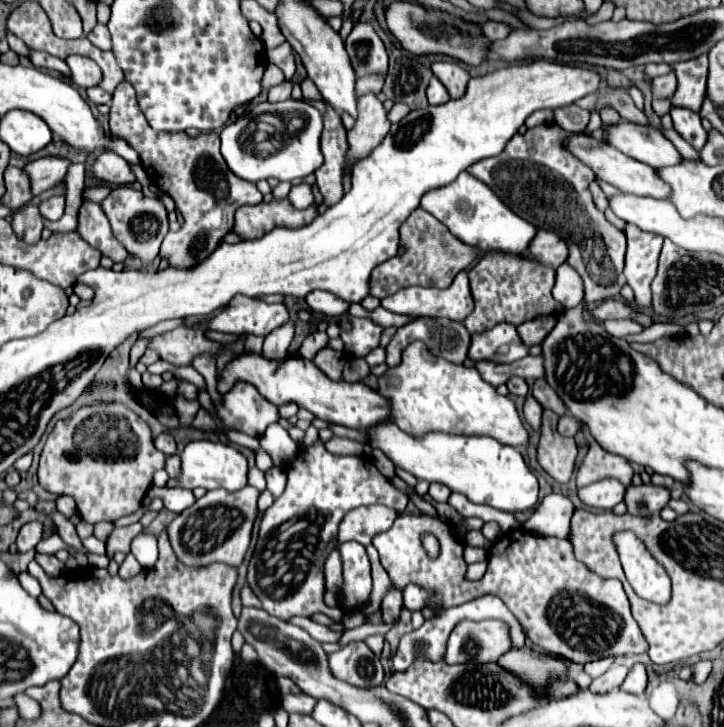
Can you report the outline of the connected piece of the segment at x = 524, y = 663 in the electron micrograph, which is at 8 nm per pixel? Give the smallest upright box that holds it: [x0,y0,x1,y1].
[500,647,570,691]

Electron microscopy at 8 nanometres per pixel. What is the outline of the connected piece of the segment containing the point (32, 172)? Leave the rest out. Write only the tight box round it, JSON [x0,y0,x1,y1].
[24,157,70,195]

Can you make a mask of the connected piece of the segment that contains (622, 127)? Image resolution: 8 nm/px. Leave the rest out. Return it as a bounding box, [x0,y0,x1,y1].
[604,121,682,169]

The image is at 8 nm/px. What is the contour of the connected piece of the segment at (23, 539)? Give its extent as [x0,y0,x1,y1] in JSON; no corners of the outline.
[16,521,44,553]

